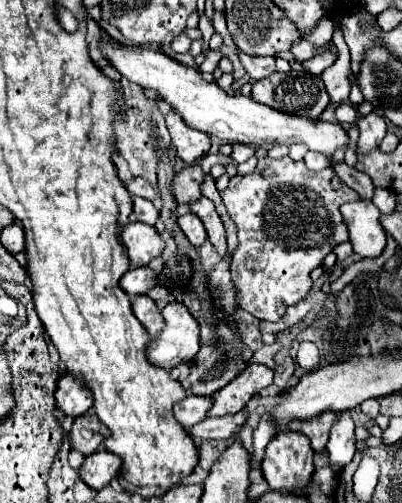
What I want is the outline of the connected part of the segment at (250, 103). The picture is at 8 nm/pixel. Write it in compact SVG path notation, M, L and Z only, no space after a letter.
M101 39L101 45L105 47L109 61L123 77L145 89L157 91L165 101L173 105L173 109L183 117L183 121L197 131L215 135L227 143L247 143L255 147L271 143L303 143L311 151L319 151L325 157L331 157L341 147L349 149L349 135L339 123L325 123L315 119L301 119L297 115L285 115L269 105L253 101L251 97L229 95L217 83L207 83L197 69L185 67L175 59L151 49L137 49L135 45L125 41L123 45L111 45L105 39Z

